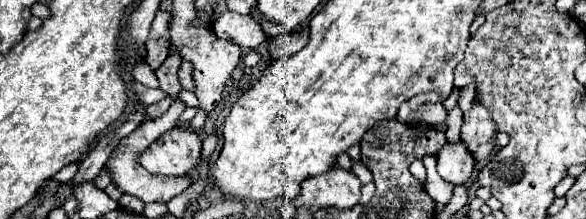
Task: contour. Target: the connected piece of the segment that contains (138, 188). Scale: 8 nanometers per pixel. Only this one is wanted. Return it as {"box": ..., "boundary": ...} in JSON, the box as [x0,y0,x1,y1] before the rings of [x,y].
{"box":[107,99,191,203],"boundary":[[[173,99],[173,103],[171,103],[171,107],[167,109],[167,113],[163,113],[163,115],[157,117],[157,119],[145,121],[145,123],[139,125],[131,135],[127,135],[125,139],[121,139],[119,147],[115,149],[115,153],[113,153],[111,159],[107,161],[107,167],[109,167],[109,171],[111,171],[113,183],[115,183],[123,193],[135,195],[135,197],[139,197],[139,199],[145,201],[145,203],[147,203],[147,201],[163,201],[163,203],[167,203],[169,199],[173,199],[175,195],[179,195],[181,191],[185,191],[185,189],[189,187],[189,183],[191,183],[189,177],[173,177],[173,179],[153,177],[153,175],[149,175],[149,173],[137,163],[137,153],[149,147],[161,133],[173,129],[175,123],[177,123],[177,119],[179,119],[179,115],[183,113],[183,109],[185,109],[185,103],[183,103],[181,99]]]}

